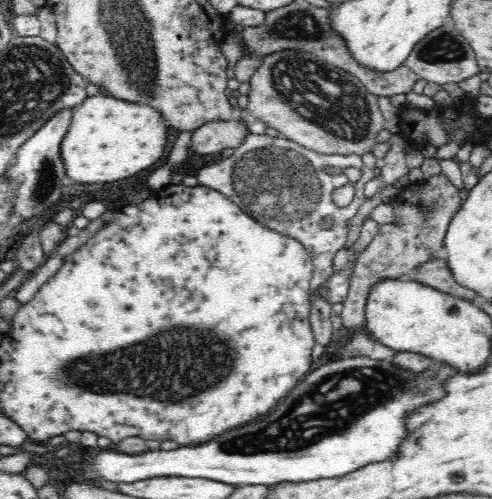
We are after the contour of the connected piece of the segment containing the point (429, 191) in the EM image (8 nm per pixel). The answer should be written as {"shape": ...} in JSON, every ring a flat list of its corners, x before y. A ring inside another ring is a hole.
{"shape":[[441,172,423,182,408,186,396,194,389,204,393,208,396,221,379,226,372,241,358,254,350,278,348,296,340,314,343,327,350,332,365,328,366,301,374,284,387,278,408,277,420,264,432,260,431,256,443,247,448,224,462,202,458,188]]}

